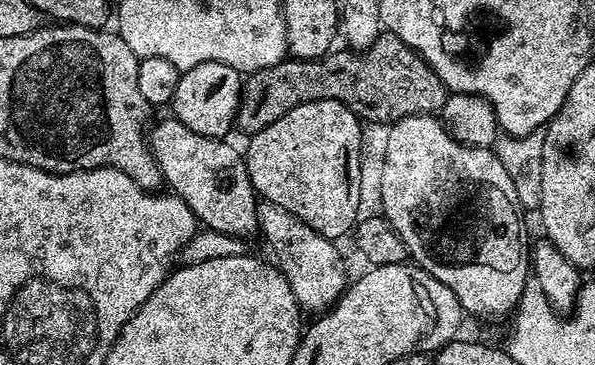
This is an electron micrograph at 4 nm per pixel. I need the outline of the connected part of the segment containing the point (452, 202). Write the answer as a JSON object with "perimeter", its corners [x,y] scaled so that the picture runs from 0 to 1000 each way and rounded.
{"perimeter":[[[699,310],[654,342],[649,447],[644,466],[639,581],[669,638],[686,701],[711,742],[745,775],[765,808],[783,860],[842,868],[867,849],[882,778],[892,759],[892,693],[876,663],[876,589],[866,510],[827,405],[808,408],[768,386],[733,318]]]}

